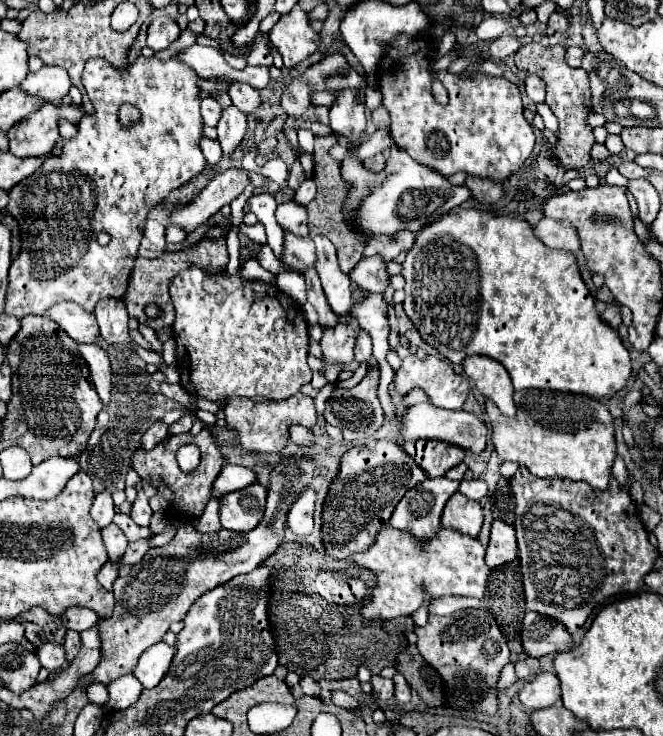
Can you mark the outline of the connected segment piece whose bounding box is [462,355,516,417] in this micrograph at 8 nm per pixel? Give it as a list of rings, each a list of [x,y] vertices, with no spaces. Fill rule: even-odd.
[[[468,355],[468,357],[464,357],[462,367],[464,367],[464,373],[476,383],[476,389],[484,397],[492,399],[504,415],[508,415],[508,417],[516,415],[516,405],[512,399],[514,387],[512,387],[512,381],[510,381],[504,365],[500,365],[492,357]]]

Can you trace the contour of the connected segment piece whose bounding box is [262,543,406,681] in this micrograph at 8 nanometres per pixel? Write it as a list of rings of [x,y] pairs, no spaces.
[[[280,543],[276,553],[264,563],[270,569],[270,601],[268,623],[274,637],[278,663],[300,677],[320,679],[346,679],[356,677],[360,665],[366,665],[372,673],[380,673],[384,667],[394,665],[400,645],[406,641],[396,633],[386,633],[382,621],[364,621],[360,605],[338,605],[324,601],[314,589],[312,581],[320,571],[340,571],[352,577],[364,577],[369,588],[376,585],[376,576],[368,569],[354,565],[352,561],[336,561],[318,553],[312,545]]]

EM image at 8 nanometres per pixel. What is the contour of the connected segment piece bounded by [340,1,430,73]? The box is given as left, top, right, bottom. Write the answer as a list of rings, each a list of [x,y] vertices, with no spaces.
[[[364,1],[364,3],[358,3],[352,11],[348,11],[348,15],[342,19],[340,33],[346,45],[352,49],[352,53],[360,61],[360,65],[366,69],[366,73],[374,73],[382,59],[382,51],[388,47],[386,43],[396,41],[398,35],[402,33],[408,37],[426,37],[430,33],[430,23],[416,3],[394,7],[380,1]]]

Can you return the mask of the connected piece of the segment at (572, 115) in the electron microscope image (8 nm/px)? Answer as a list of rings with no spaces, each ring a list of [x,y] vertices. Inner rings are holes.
[[[540,43],[522,45],[520,51],[514,55],[514,65],[518,69],[528,71],[530,75],[540,77],[546,83],[546,103],[558,119],[558,139],[556,145],[550,149],[552,157],[564,169],[580,169],[590,163],[590,149],[596,143],[592,127],[588,127],[588,115],[592,111],[592,95],[588,73],[584,69],[572,69],[564,61],[564,47],[544,47]]]

